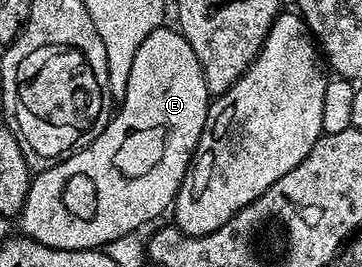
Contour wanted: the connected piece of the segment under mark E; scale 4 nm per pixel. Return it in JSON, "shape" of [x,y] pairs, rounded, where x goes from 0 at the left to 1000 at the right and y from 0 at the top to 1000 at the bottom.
{"shape":[[[448,105],[417,120],[417,135],[406,135],[406,150],[395,150],[395,165],[384,165],[384,195],[373,195],[373,225],[362,240],[362,285],[351,285],[351,345],[343,367],[331,371],[326,404],[304,438],[301,461],[285,479],[285,494],[273,494],[273,509],[262,509],[262,524],[251,524],[251,539],[240,539],[240,554],[229,554],[218,569],[207,569],[180,607],[160,607],[152,622],[152,655],[157,652],[157,831],[91,831],[75,861],[77,888],[91,891],[108,914],[138,921],[141,929],[163,929],[166,936],[262,936],[282,929],[301,903],[318,903],[334,884],[354,876],[376,876],[390,861],[387,846],[401,846],[409,831],[431,835],[442,801],[464,805],[470,798],[478,753],[489,745],[494,704],[506,689],[506,659],[522,625],[522,603],[533,592],[533,573],[544,551],[550,509],[561,494],[561,464],[572,449],[572,419],[583,356],[566,288],[561,285],[561,255],[550,240],[550,210],[539,210],[539,180],[528,180],[528,165],[517,165],[517,150],[500,127],[497,109]]]}

